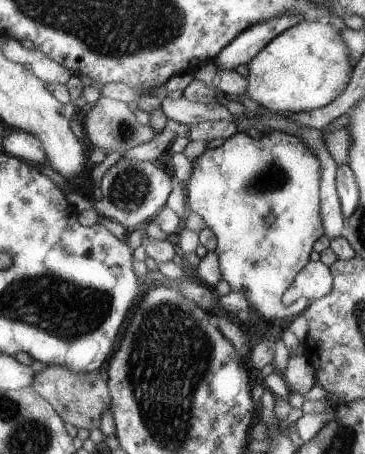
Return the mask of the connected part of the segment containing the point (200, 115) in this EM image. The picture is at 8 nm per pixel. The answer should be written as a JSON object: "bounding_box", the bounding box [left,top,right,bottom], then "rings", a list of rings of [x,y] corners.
{"bounding_box":[161,97,237,125],"rings":[[[166,97],[161,102],[161,108],[165,112],[168,120],[191,125],[199,122],[227,120],[235,122],[237,118],[229,112],[225,103],[213,102],[213,104],[202,104],[191,102],[187,98],[179,98],[173,101],[173,98]]]}

